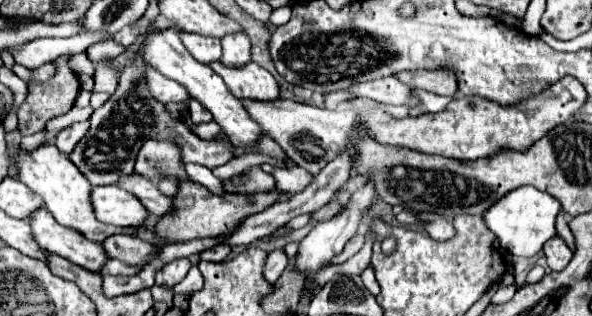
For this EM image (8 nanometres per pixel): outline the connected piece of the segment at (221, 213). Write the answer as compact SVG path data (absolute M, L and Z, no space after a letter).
M182 182L178 186L178 194L172 196L172 200L174 200L174 208L178 208L178 212L174 212L174 216L160 216L158 218L158 222L154 226L154 238L166 240L166 242L172 242L172 244L182 244L182 242L188 242L188 240L210 238L210 236L220 236L220 234L230 232L246 216L256 214L256 212L272 206L274 200L276 200L276 192L272 190L272 192L256 194L254 202L250 204L244 194L214 196L200 184Z

